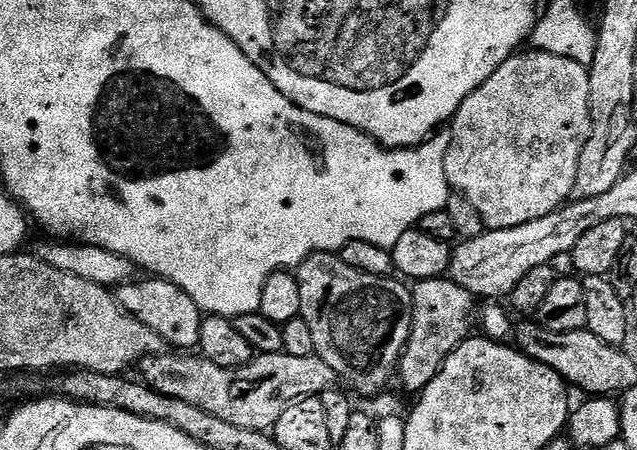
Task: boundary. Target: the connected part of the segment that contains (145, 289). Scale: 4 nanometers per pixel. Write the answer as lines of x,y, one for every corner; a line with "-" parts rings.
156,277
141,278
116,288
115,294
121,308
131,313
131,317
143,321
147,329
159,333
159,337
163,337
163,341
170,348
180,349
185,353
192,352
199,344
203,318
201,307
195,305
195,301
191,301
191,297
187,297
187,293
183,293
183,289
179,289
179,285
174,280

